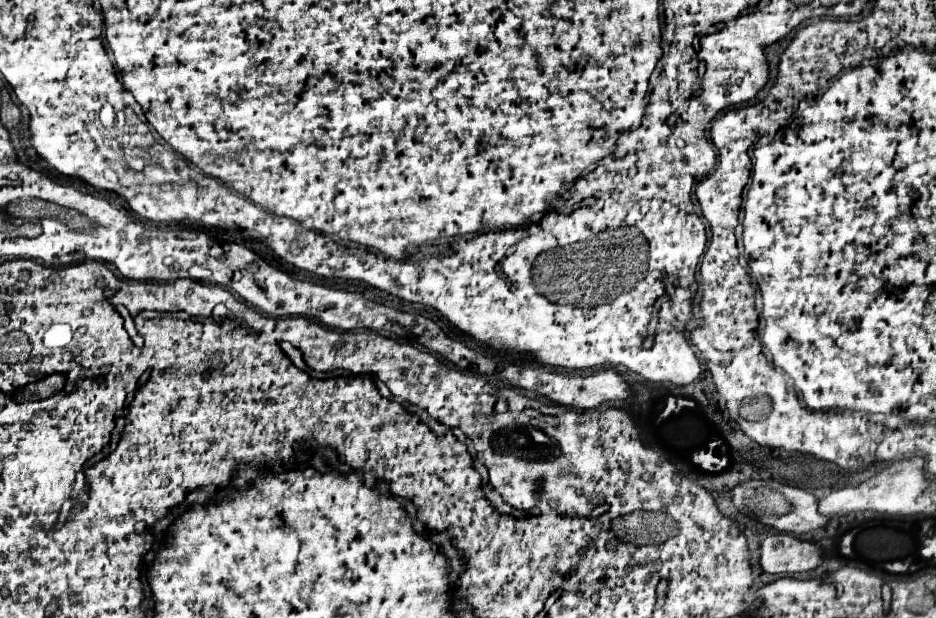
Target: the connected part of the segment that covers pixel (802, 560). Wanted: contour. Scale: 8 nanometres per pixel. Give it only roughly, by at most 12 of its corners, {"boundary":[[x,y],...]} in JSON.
{"boundary":[[786,533],[758,551],[764,573],[802,573],[822,561],[816,545]]}

